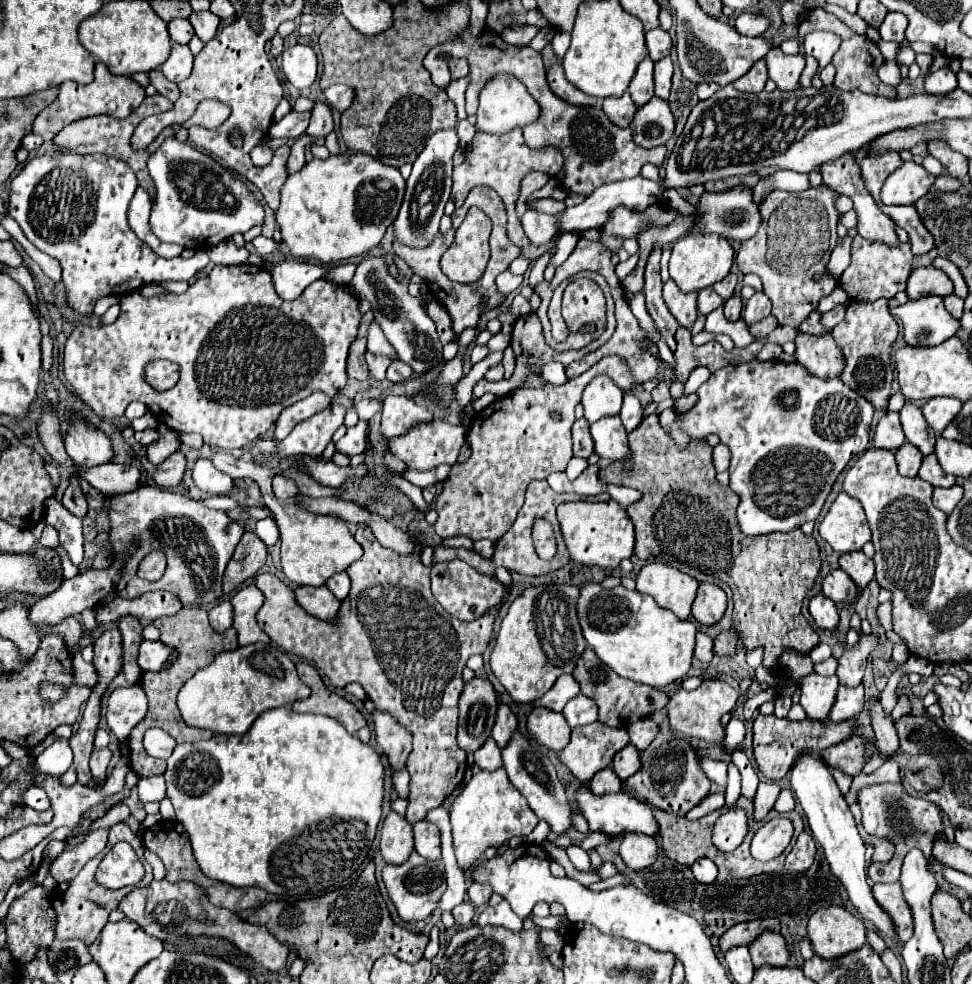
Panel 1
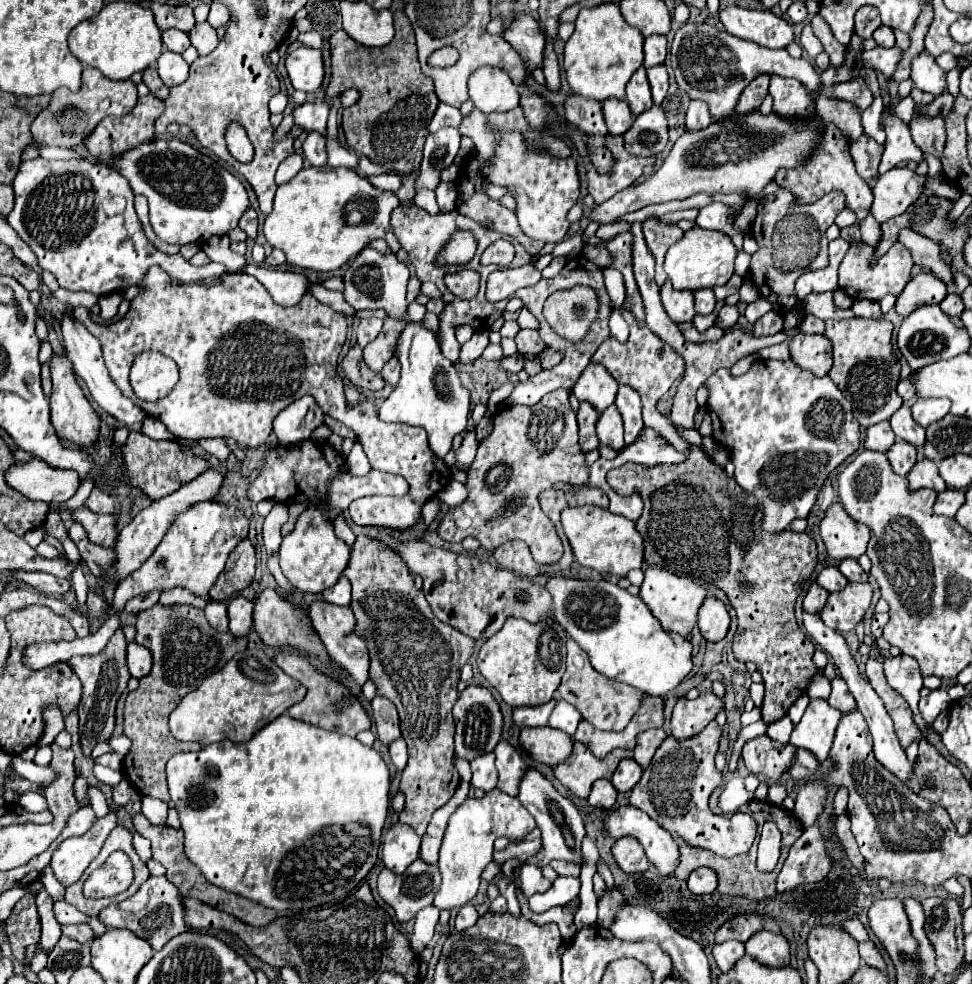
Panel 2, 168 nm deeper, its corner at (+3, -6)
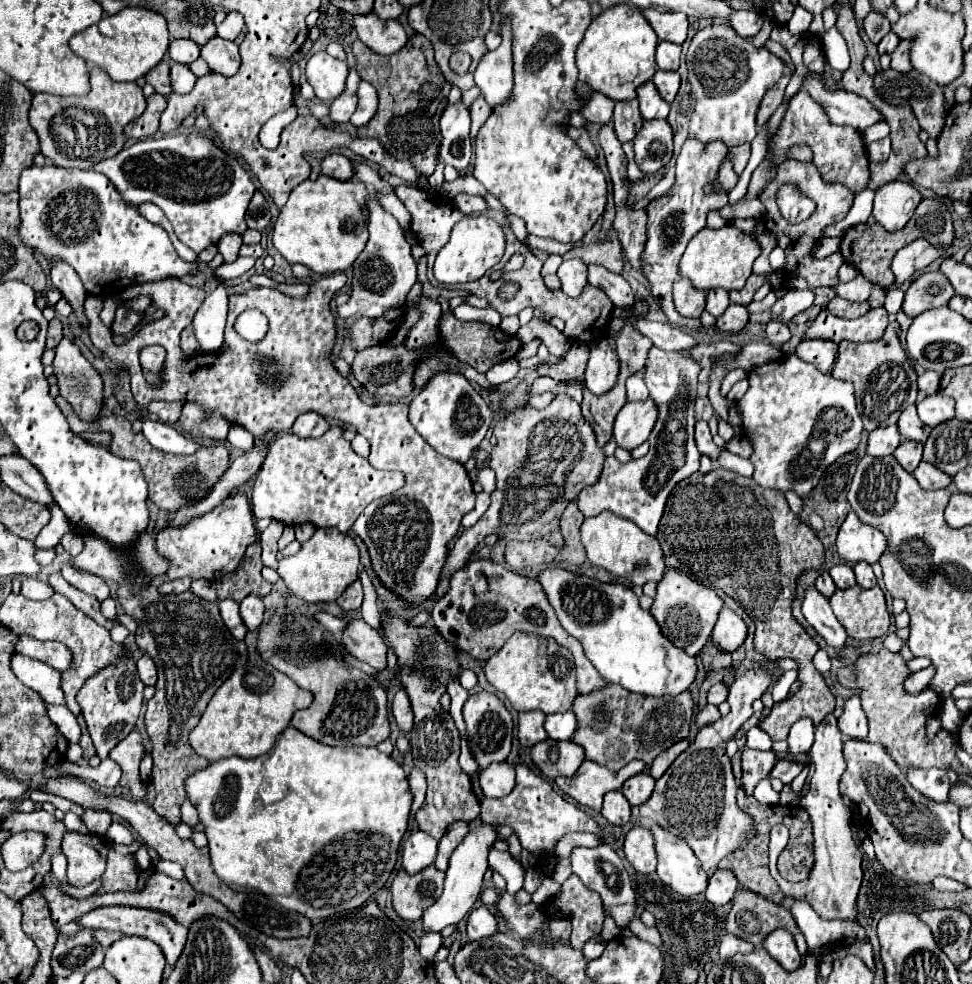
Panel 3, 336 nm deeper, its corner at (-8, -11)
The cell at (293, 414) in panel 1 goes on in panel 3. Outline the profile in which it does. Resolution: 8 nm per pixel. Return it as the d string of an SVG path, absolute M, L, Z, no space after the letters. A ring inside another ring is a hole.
M305 412L293 424L293 434L301 438L319 438L329 430L329 422L317 412Z

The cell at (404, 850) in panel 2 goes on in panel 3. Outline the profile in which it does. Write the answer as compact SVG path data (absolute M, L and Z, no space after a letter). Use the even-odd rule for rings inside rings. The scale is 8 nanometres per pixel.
M413 832L403 844L403 868L409 874L421 872L425 866L433 864L437 856L437 840L427 832Z

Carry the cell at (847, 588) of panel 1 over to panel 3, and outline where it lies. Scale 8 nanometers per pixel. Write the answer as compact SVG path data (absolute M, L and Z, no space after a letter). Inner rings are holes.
M837 564L837 566L833 566L829 570L829 574L831 574L831 578L833 578L837 588L851 588L851 586L857 584L853 568L849 564Z

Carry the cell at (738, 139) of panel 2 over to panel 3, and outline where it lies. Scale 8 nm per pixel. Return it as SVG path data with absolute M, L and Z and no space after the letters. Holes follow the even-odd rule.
M725 158L721 168L719 168L719 184L725 190L731 190L737 184L737 174L733 172L733 164L731 164L729 158Z

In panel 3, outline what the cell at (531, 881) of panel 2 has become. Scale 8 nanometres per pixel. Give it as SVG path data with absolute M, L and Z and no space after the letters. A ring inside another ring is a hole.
M545 878L543 882L541 882L541 886L535 890L535 894L533 894L533 902L535 904L545 904L549 898L551 898L551 888L553 888L553 894L557 894L557 890L561 888L557 882L553 882L553 880L549 880L549 878Z

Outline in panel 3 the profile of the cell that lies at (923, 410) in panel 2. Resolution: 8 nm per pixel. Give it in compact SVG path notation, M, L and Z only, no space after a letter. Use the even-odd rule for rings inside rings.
M939 392L925 396L917 404L917 414L927 426L933 428L933 426L941 424L943 420L951 420L955 416L955 400L951 400L949 396L943 396Z

